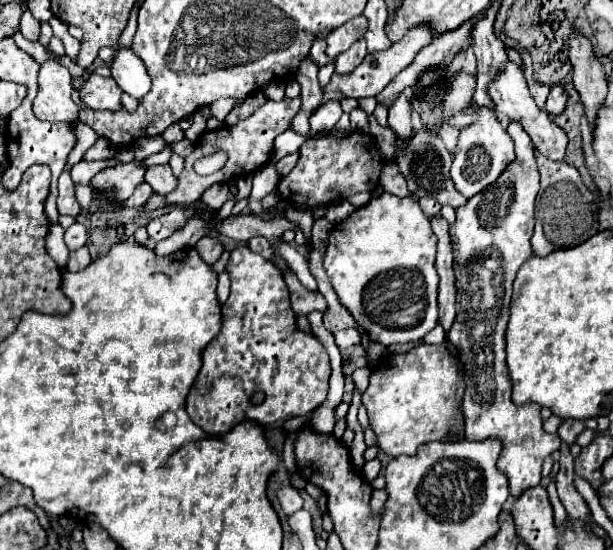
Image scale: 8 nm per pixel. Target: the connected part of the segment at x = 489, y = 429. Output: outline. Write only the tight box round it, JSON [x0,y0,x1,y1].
[447,122,559,498]

